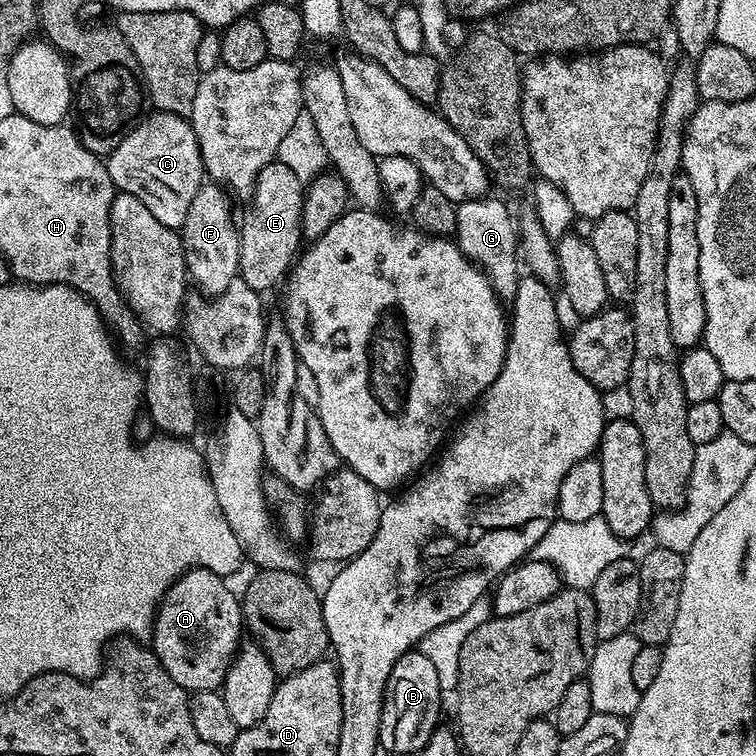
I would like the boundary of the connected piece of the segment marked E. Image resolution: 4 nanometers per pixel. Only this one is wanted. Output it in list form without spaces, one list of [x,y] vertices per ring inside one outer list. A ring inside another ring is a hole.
[[[279,162],[265,166],[258,174],[256,185],[252,187],[251,197],[247,201],[248,213],[244,220],[242,216],[242,223],[239,225],[238,278],[258,293],[267,294],[279,280],[281,283],[287,277],[294,257],[301,251],[300,219],[305,191],[305,181],[300,180],[298,174],[290,170],[290,166]]]

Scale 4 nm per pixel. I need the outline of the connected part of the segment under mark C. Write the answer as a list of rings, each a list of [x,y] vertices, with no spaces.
[[[155,111],[137,121],[116,149],[108,153],[106,163],[117,189],[141,198],[154,218],[173,230],[183,227],[186,213],[206,176],[191,123],[169,112]]]

